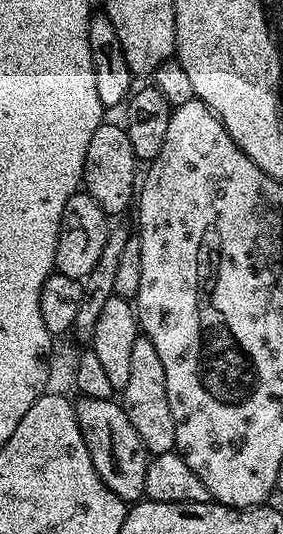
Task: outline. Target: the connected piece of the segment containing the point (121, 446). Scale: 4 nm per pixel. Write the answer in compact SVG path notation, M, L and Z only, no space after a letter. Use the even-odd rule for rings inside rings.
M80 396L78 400L74 402L75 414L85 447L89 447L89 459L93 459L97 475L101 475L101 483L105 483L105 487L109 487L109 491L113 491L113 495L121 500L138 502L145 491L145 471L149 460L145 443L141 443L141 435L137 435L133 423L129 423L129 415L121 412L118 400L85 396Z

